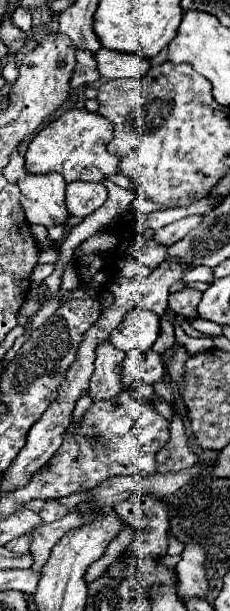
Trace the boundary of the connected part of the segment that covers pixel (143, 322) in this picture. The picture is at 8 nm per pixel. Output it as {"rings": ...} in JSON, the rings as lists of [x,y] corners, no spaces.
{"rings":[[[136,307],[110,333],[114,347],[122,351],[148,351],[160,333],[160,317],[154,311]]]}

